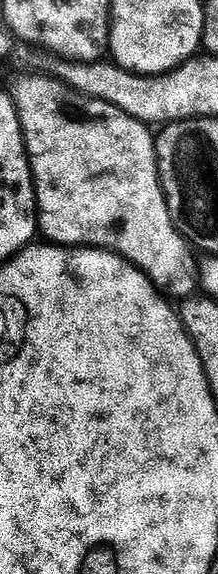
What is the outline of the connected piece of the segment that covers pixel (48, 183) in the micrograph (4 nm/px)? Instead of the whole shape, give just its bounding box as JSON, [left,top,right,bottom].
[18,108,200,300]

